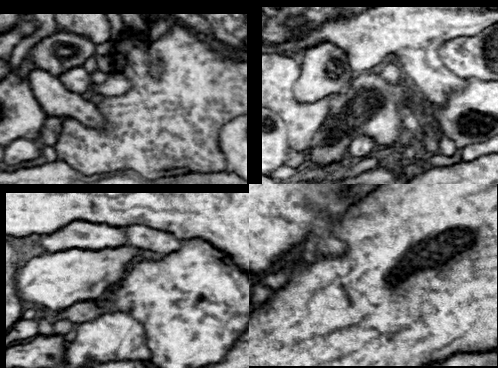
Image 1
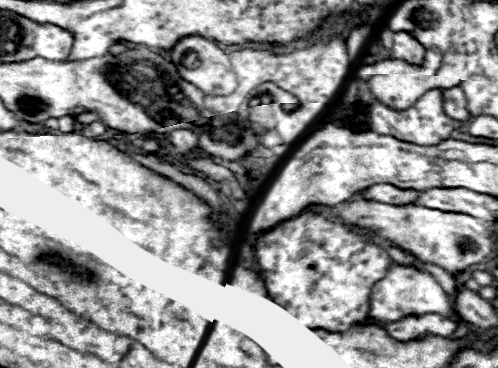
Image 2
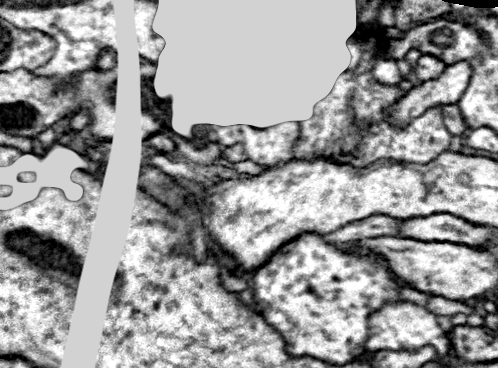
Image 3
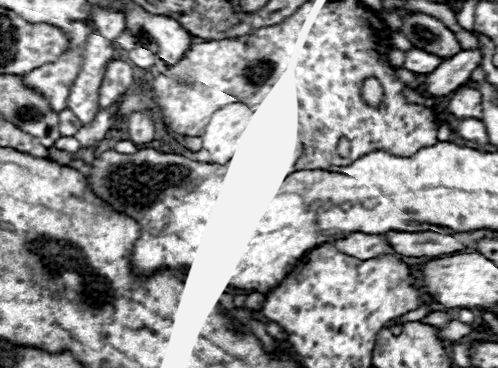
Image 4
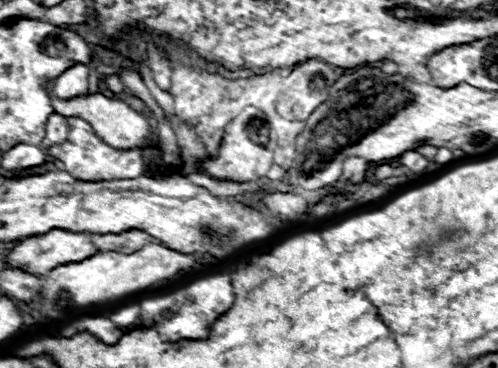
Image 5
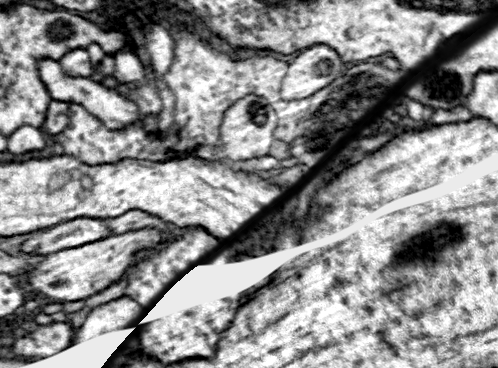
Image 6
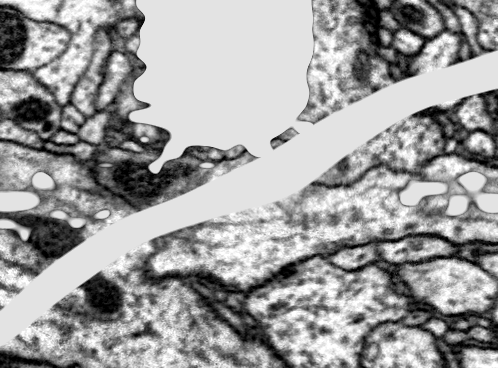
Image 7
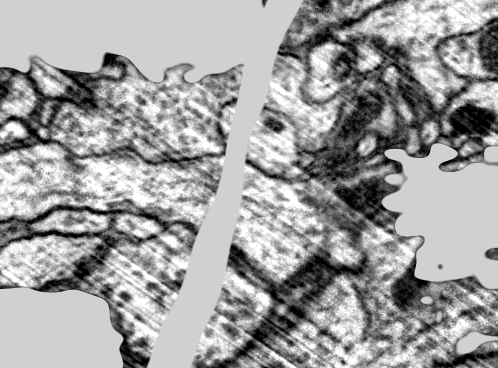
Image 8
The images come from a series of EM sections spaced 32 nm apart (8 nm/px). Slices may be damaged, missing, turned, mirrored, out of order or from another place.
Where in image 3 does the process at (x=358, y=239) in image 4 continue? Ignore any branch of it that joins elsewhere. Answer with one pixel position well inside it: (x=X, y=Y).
(x=377, y=226)

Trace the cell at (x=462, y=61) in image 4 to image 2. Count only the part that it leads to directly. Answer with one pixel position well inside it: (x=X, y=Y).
(x=398, y=87)

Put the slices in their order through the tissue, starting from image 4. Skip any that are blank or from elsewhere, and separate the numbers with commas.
4, 7, 8, 1, 3, 6, 2, 5

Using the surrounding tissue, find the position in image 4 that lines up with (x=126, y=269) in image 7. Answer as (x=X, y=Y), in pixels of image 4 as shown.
(x=117, y=257)

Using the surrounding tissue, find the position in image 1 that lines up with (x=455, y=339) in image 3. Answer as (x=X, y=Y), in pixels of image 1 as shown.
(x=62, y=347)

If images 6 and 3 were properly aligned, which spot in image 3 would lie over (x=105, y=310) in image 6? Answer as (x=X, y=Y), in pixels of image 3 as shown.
(x=415, y=311)

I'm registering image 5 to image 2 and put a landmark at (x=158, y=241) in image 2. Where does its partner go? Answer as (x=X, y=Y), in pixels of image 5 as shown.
(x=368, y=228)

